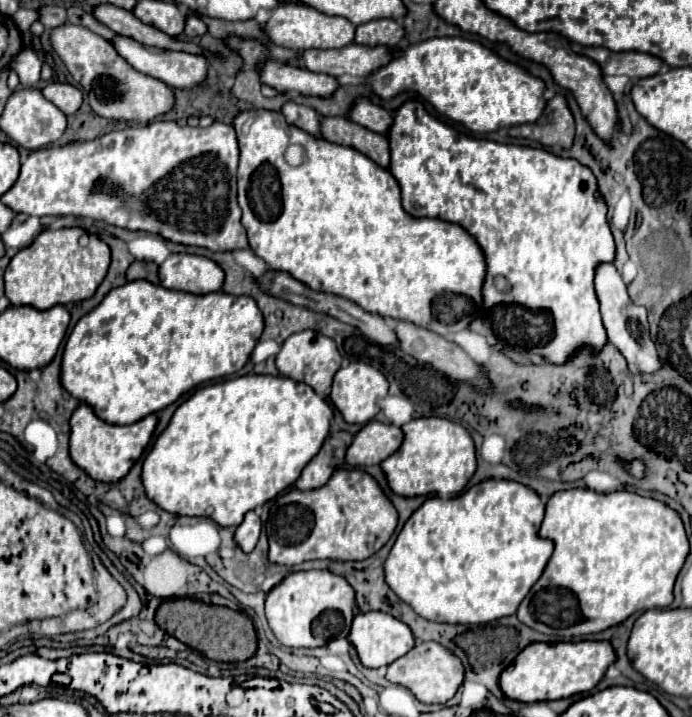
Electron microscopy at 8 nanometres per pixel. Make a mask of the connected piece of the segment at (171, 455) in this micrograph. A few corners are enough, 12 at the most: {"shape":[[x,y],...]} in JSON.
{"shape":[[289,377],[197,389],[143,463],[151,501],[239,525],[333,411]]}

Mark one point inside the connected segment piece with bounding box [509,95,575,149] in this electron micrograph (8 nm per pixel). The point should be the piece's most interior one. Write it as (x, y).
(556, 126)

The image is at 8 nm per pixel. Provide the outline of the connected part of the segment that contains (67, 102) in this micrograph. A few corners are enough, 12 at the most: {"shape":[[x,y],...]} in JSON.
{"shape":[[49,83],[43,95],[65,115],[75,113],[83,95],[73,85]]}

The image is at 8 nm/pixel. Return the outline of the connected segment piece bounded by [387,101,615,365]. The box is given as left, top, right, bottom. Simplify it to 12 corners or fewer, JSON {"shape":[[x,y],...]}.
{"shape":[[395,109],[413,217],[487,261],[479,319],[569,361],[615,259],[589,167]]}

